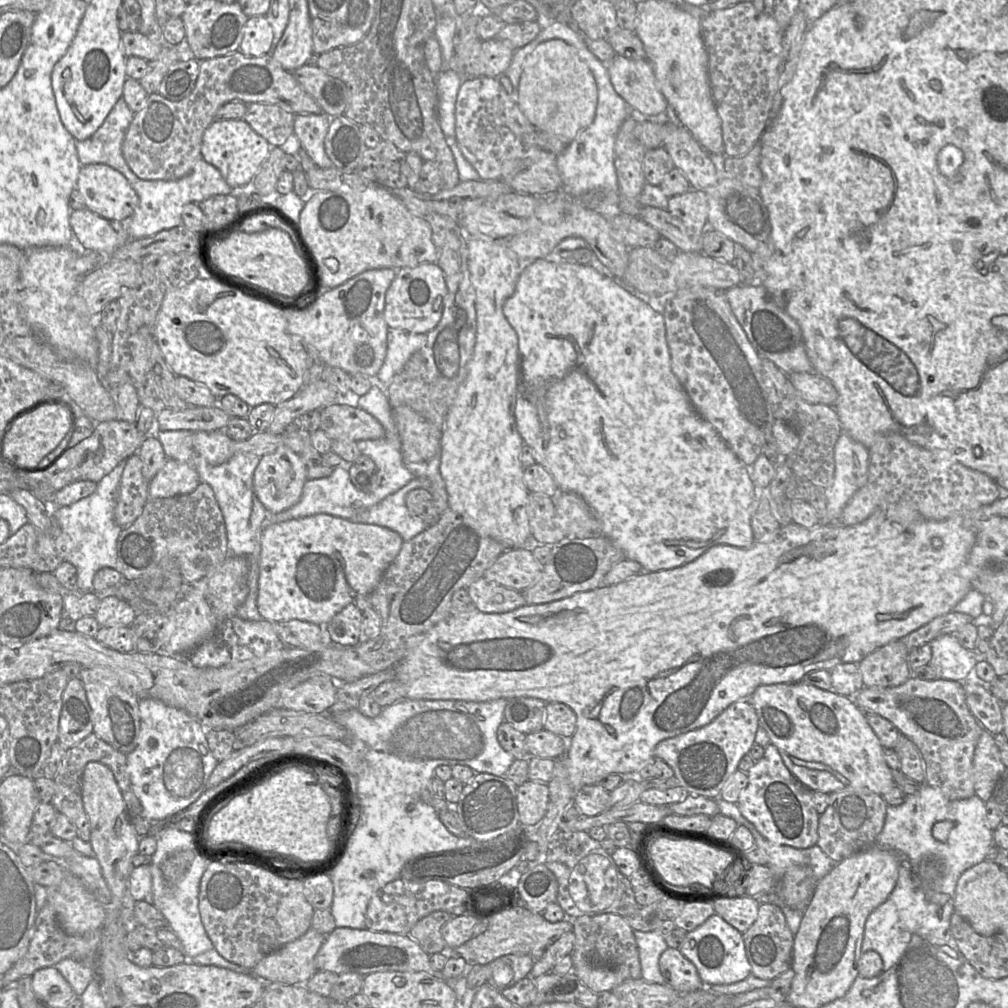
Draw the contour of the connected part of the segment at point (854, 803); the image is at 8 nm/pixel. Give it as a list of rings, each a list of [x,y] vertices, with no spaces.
[[[845,789],[829,794],[829,805],[819,816],[816,845],[835,863],[876,846],[884,827],[888,806],[881,795],[868,789]]]

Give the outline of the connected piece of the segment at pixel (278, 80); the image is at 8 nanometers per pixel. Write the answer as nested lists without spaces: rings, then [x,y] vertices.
[[[238,50],[200,61],[194,89],[181,101],[170,101],[158,92],[148,95],[146,106],[134,114],[123,140],[126,163],[144,180],[172,181],[188,175],[202,158],[204,131],[214,121],[217,110],[231,101],[278,105],[295,115],[322,113],[292,73],[284,70],[271,54],[248,57]]]

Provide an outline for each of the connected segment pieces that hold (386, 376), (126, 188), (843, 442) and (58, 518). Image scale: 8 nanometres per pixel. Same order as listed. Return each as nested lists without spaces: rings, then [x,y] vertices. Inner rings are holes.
[[[390,329],[387,335],[387,352],[382,367],[374,378],[380,386],[387,385],[403,368],[409,358],[422,350],[427,343],[427,334],[410,333]]]
[[[106,164],[81,166],[76,189],[84,199],[85,208],[108,220],[130,218],[138,203],[126,177]]]
[[[842,431],[834,447],[834,461],[833,483],[825,488],[828,522],[837,522],[847,502],[866,484],[868,449]]]
[[[126,460],[120,462],[109,474],[98,483],[96,490],[76,503],[55,507],[50,510],[53,520],[61,529],[61,549],[63,559],[70,562],[77,570],[76,589],[80,593],[93,591],[93,577],[104,567],[112,569],[117,564],[117,539],[122,528],[114,520],[114,509],[117,504],[118,488]]]

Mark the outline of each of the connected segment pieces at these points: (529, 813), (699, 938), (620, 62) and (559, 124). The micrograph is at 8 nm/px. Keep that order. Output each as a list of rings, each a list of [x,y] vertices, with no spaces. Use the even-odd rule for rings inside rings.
[[[527,780],[517,788],[517,808],[520,824],[535,828],[544,818],[549,803],[548,783]]]
[[[715,913],[695,930],[686,933],[679,950],[695,965],[704,986],[733,984],[752,974],[742,935]]]
[[[616,54],[607,63],[607,69],[610,82],[630,108],[630,113],[638,117],[667,115],[669,104],[658,88],[647,59],[629,59]]]
[[[561,39],[546,40],[527,55],[518,85],[517,105],[537,131],[555,136],[568,145],[580,131],[594,121],[597,102],[598,88],[595,78],[588,65],[568,43]]]

